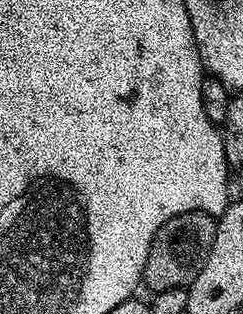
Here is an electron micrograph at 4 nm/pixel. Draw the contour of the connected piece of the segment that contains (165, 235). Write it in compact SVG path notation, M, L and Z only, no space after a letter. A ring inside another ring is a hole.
M183 212L163 228L155 236L151 244L151 252L147 252L147 264L141 273L144 289L158 294L167 292L167 288L186 288L191 285L203 268L208 253L211 252L212 241L215 240L218 219L211 214L195 212Z

